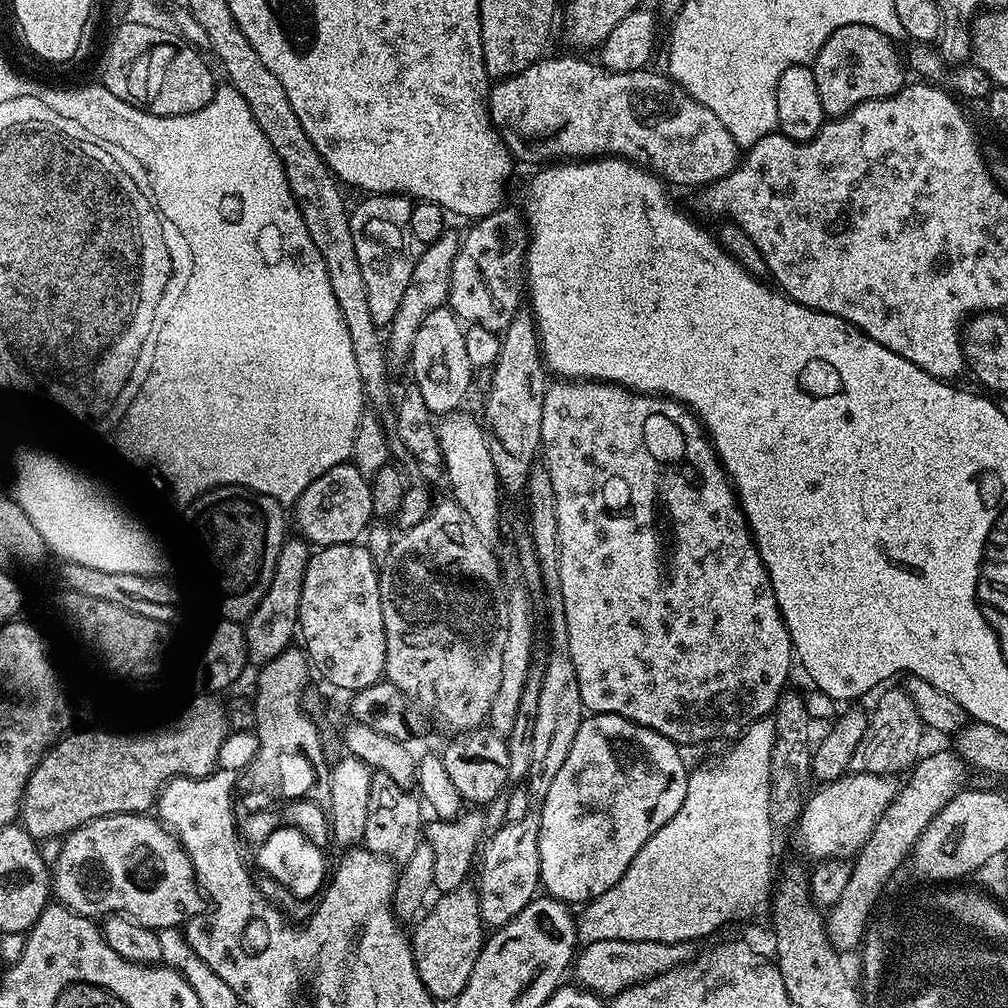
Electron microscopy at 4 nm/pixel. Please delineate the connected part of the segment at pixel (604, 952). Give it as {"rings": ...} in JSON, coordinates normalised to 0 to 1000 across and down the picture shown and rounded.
{"rings":[[[598,933],[580,937],[569,949],[570,975],[576,980],[583,981],[584,984],[606,990],[637,972],[648,972],[658,964],[673,960],[676,956],[682,956],[688,948],[687,940],[688,938],[683,935],[658,937],[644,933]]]}

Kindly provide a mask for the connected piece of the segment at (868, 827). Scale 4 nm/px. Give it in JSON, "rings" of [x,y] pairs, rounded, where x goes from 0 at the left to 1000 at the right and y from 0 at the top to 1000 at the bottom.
{"rings":[[[842,765],[840,768],[833,770],[829,774],[822,774],[813,779],[813,783],[803,792],[802,795],[797,795],[796,803],[792,808],[792,819],[794,815],[794,841],[802,849],[829,849],[825,851],[833,851],[836,845],[848,847],[853,844],[855,838],[859,835],[859,831],[863,831],[863,827],[867,823],[867,819],[871,815],[871,812],[875,812],[875,808],[879,804],[879,800],[883,800],[883,796],[889,791],[891,785],[891,774],[888,769],[882,768],[880,770],[872,770],[871,768],[863,768],[862,766],[846,766]]]}

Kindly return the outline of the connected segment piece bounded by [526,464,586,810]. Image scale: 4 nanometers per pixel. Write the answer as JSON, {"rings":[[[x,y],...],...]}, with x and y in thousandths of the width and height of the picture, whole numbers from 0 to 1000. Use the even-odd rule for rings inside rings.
{"rings":[[[532,460],[525,465],[523,492],[526,502],[524,529],[529,538],[533,558],[535,558],[535,574],[540,583],[542,603],[546,609],[544,613],[547,639],[544,645],[545,654],[542,658],[543,667],[539,674],[534,708],[532,708],[528,727],[528,758],[526,758],[522,773],[525,802],[537,804],[543,785],[546,784],[546,776],[550,776],[551,769],[558,762],[562,749],[565,746],[569,728],[573,726],[573,720],[578,714],[581,703],[576,695],[576,685],[573,684],[572,667],[564,653],[564,633],[562,628],[561,598],[558,590],[556,543],[553,540],[552,495],[543,463]]]}

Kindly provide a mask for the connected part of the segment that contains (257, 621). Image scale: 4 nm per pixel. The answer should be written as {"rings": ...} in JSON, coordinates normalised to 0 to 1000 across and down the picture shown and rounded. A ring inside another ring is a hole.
{"rings":[[[301,534],[283,535],[280,546],[276,550],[276,562],[272,573],[268,577],[268,585],[260,593],[260,597],[251,605],[244,616],[242,633],[244,647],[247,652],[255,655],[255,660],[261,661],[276,653],[285,643],[291,642],[296,631],[298,618],[298,598],[300,597],[300,579],[304,569],[306,555],[310,553],[311,545]]]}

